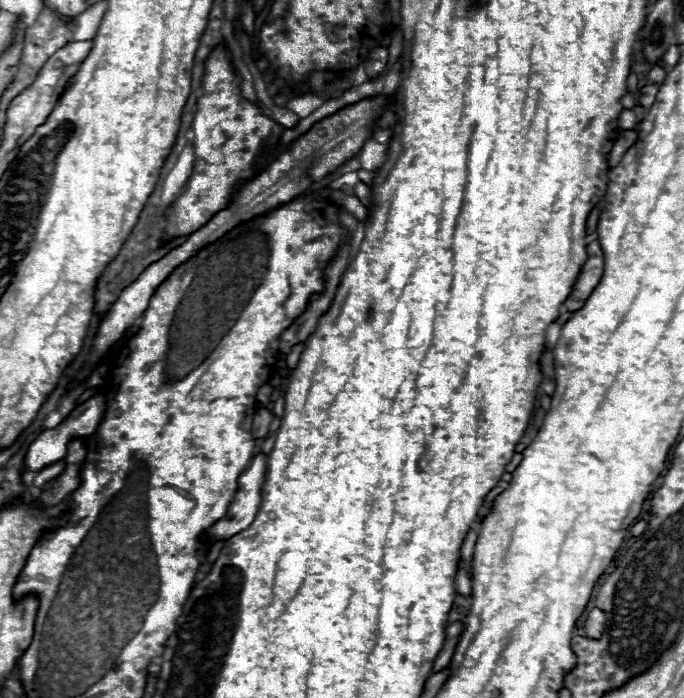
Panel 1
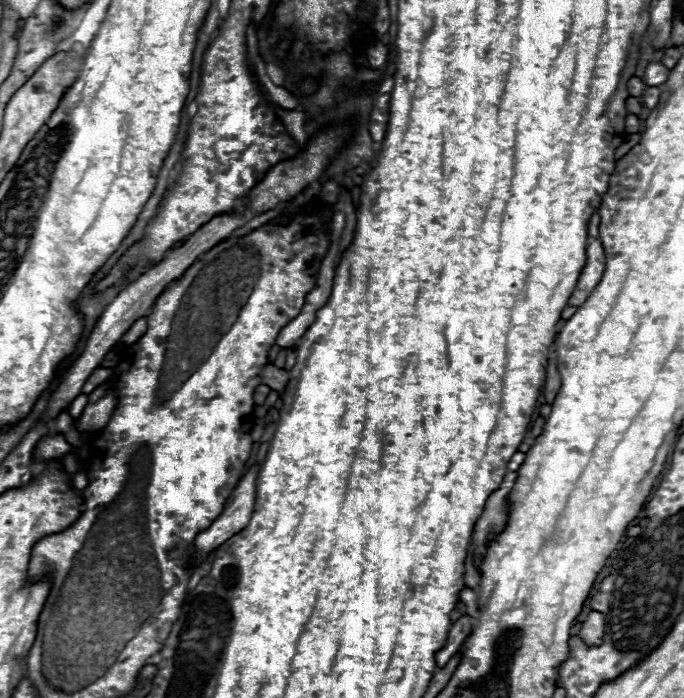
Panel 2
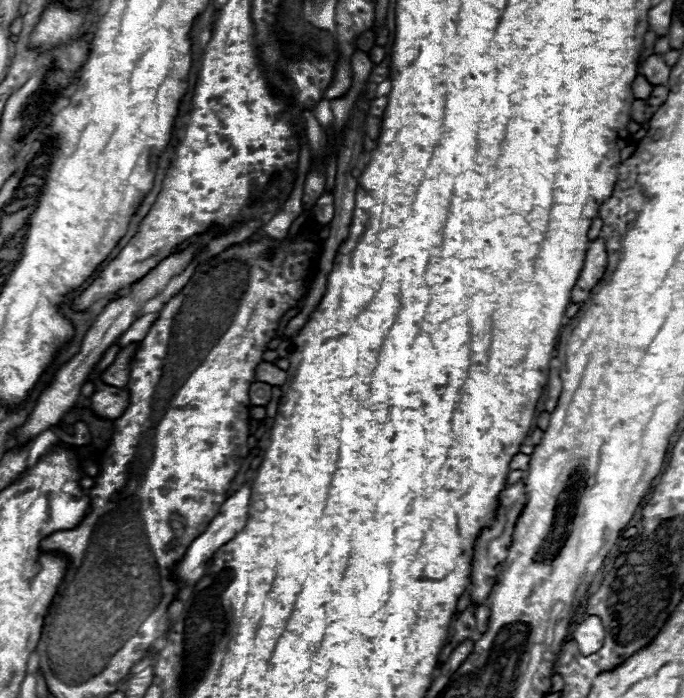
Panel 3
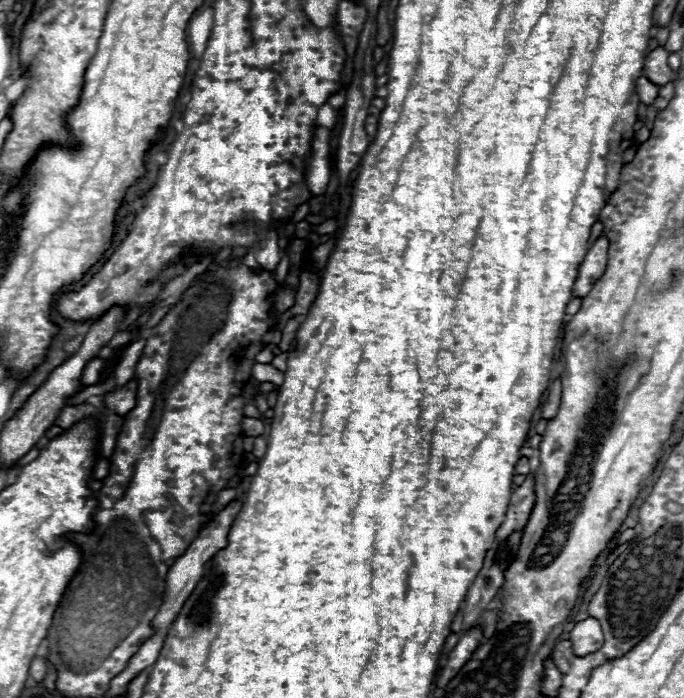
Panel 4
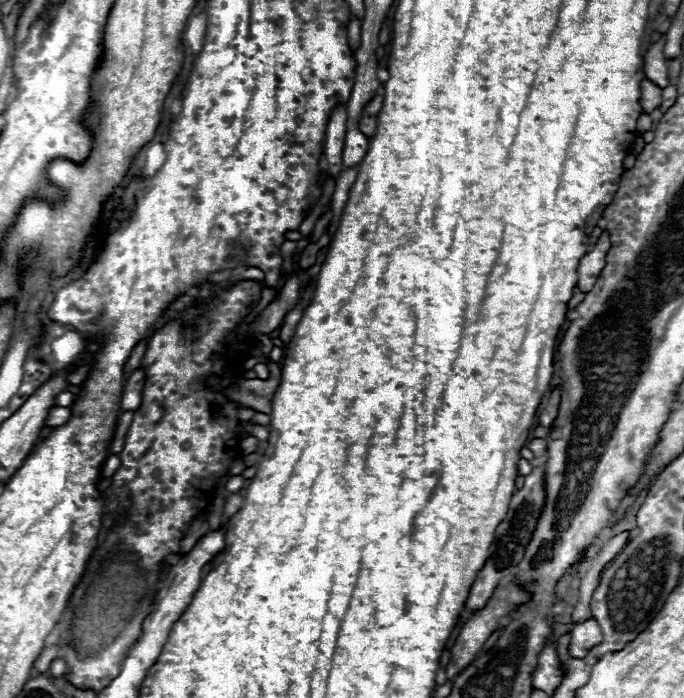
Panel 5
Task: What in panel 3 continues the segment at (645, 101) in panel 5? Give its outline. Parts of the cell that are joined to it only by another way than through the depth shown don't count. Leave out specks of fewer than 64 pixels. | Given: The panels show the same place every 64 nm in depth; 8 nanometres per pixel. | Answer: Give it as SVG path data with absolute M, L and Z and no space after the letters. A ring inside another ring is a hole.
M638 74L636 80L634 80L632 90L634 90L634 96L636 96L636 98L640 98L640 100L648 100L650 94L652 94L652 90L654 90L654 86L652 86L642 74Z

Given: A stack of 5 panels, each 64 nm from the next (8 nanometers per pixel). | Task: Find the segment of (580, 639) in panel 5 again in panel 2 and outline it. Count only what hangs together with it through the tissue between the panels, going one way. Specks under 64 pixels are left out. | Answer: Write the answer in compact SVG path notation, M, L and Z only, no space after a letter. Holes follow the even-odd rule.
M590 612L590 616L584 620L578 636L588 646L600 646L602 638L604 638L604 616L600 612Z

